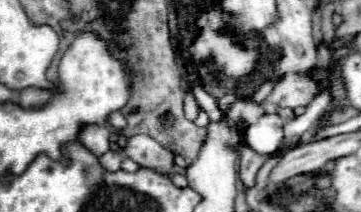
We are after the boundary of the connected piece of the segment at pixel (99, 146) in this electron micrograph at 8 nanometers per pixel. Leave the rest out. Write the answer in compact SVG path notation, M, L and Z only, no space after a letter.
M82 126L80 130L80 142L96 156L102 156L110 150L110 128L108 126Z

